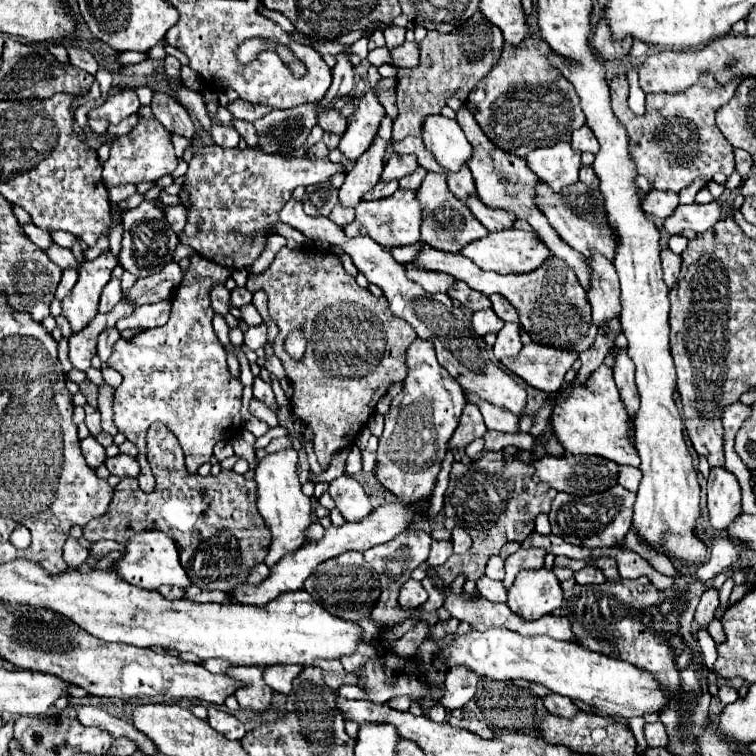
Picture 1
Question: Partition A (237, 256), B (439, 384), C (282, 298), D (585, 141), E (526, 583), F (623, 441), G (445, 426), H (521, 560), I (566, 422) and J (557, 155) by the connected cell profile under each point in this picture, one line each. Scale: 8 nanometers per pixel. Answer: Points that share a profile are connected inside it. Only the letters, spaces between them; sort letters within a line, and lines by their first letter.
A
B G
C
D
E
F I
H
J

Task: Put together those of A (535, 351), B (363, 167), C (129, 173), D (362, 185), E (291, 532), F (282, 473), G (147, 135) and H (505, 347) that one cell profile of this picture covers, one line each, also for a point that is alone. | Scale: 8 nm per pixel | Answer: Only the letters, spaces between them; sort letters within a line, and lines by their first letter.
A
B D
C G
E F
H

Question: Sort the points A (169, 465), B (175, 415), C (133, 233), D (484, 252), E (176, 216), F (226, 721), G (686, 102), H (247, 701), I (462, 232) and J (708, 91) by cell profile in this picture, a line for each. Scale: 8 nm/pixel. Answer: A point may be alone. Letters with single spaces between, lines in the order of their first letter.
A
B
C
D
E
F
G J
H
I

